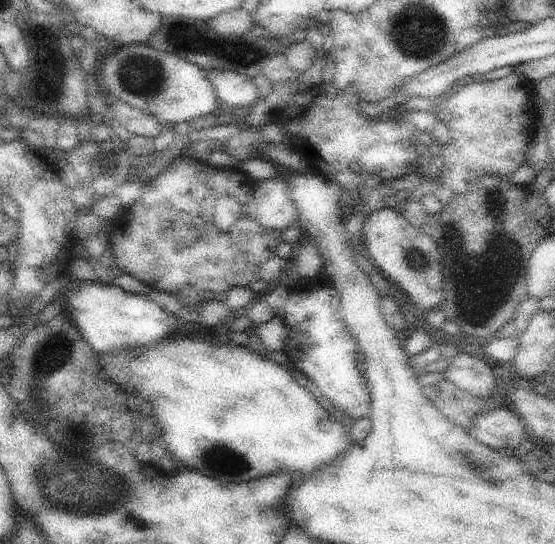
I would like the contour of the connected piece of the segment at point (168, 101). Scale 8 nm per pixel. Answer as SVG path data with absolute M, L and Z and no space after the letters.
M131 44L113 50L99 64L98 81L109 90L109 94L132 108L155 116L163 125L173 126L206 114L215 115L223 107L205 70L179 56L159 52L148 44Z

